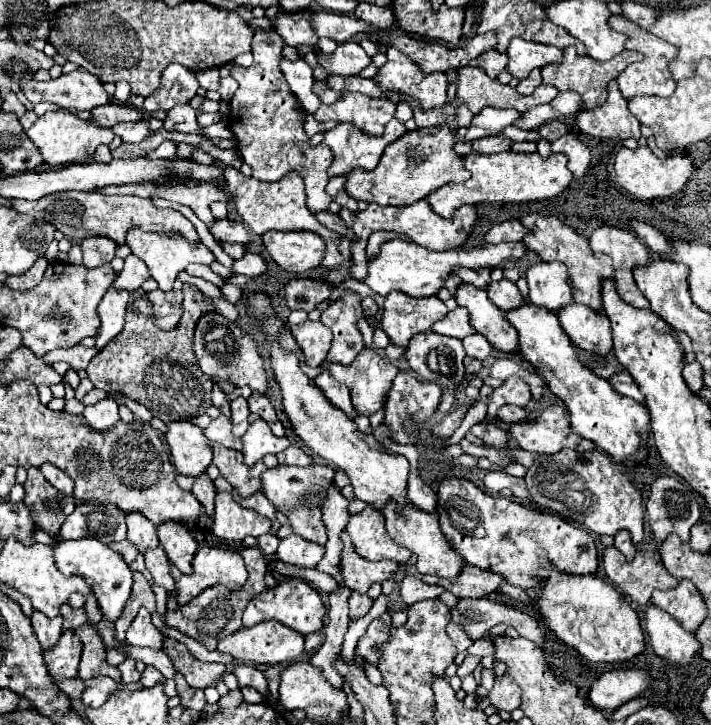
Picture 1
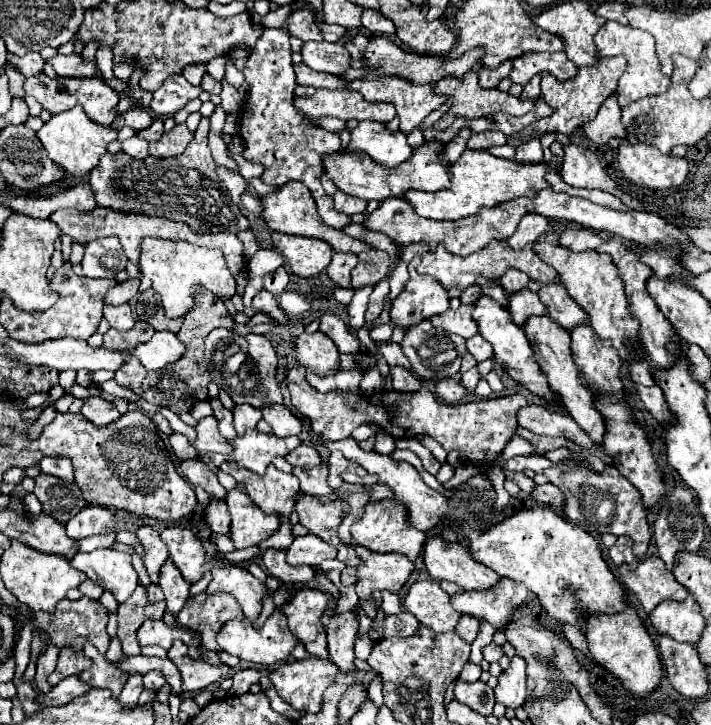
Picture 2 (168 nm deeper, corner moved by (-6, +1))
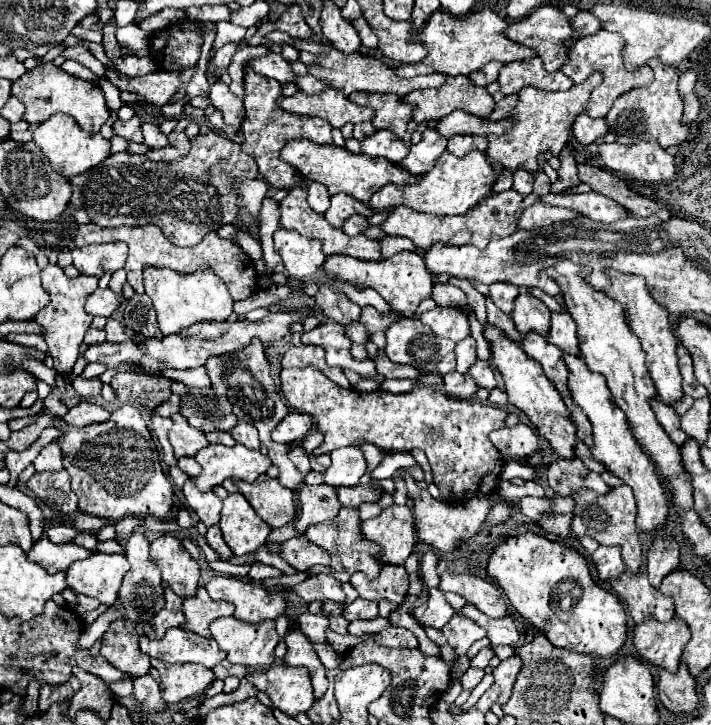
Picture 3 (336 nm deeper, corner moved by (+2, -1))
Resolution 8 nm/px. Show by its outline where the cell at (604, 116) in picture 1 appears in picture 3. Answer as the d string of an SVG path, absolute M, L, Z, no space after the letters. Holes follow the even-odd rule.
M580 114L576 120L574 120L574 126L572 126L572 134L574 138L582 144L582 146L588 146L592 144L596 138L604 136L608 132L608 124L604 118L590 118L588 114Z

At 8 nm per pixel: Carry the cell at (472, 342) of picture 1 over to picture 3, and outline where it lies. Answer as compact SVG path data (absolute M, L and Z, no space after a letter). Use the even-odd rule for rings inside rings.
M468 336L466 340L456 344L454 352L456 352L456 370L462 374L468 372L468 368L476 362L476 340Z

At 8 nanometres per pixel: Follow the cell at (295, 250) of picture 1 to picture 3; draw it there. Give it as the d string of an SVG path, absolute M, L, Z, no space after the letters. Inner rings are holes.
M284 228L274 232L274 248L282 256L282 262L292 278L306 278L316 274L326 260L318 240L308 240Z

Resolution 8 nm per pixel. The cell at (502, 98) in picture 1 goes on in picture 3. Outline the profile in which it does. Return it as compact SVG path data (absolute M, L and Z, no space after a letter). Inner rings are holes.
M468 76L446 78L440 88L416 90L402 96L402 100L414 106L414 122L440 120L452 110L464 110L472 116L486 118L494 108L494 98L488 94L488 90L474 86Z

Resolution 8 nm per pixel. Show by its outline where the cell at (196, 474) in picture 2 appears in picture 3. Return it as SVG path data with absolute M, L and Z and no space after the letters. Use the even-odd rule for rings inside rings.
M192 478L186 480L184 484L184 496L188 500L188 506L194 510L194 514L198 516L198 520L202 524L206 524L206 528L218 524L220 520L220 508L222 508L222 500L214 494L214 492L200 492Z

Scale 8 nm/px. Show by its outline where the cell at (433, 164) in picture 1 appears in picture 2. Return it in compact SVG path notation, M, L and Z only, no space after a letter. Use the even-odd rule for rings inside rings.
M426 140L422 146L414 148L412 158L408 162L402 162L400 166L394 168L384 168L378 166L376 162L372 162L368 156L360 154L360 152L334 152L330 156L324 158L324 170L326 174L334 180L334 184L338 186L338 190L362 198L362 200L386 200L388 196L404 196L408 190L424 190L424 192L436 192L436 190L444 190L450 186L450 164L440 162L440 158L436 158L436 154L440 154L440 146L444 146L444 142L440 140Z

